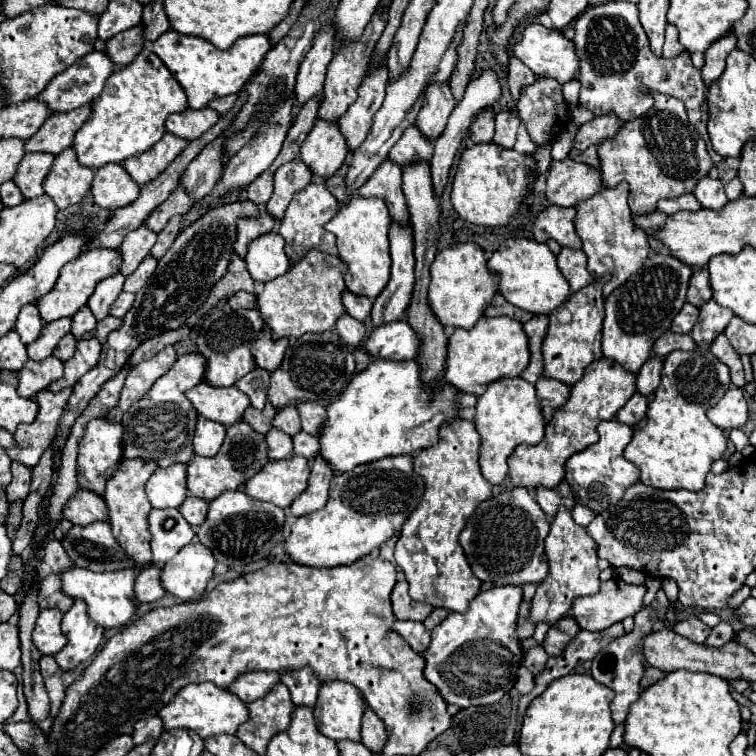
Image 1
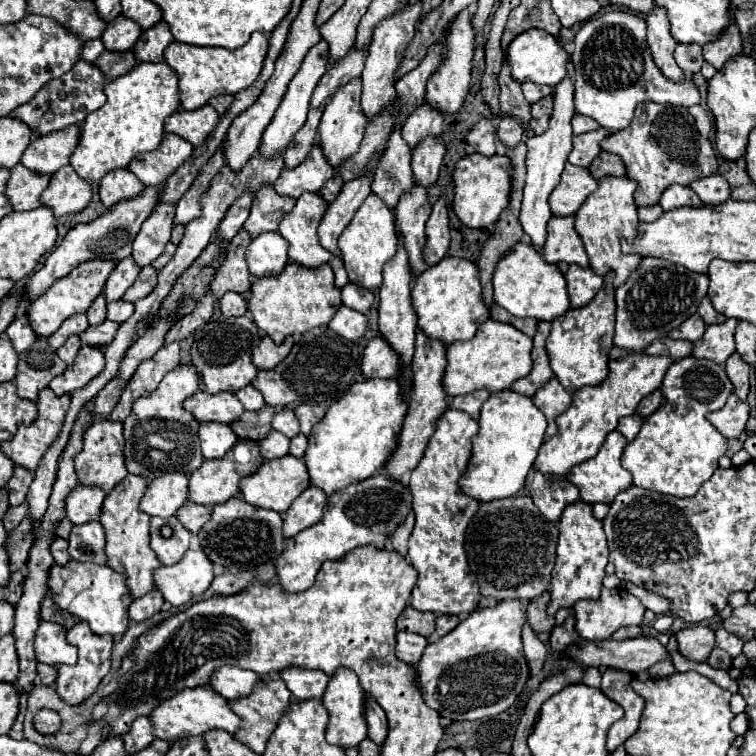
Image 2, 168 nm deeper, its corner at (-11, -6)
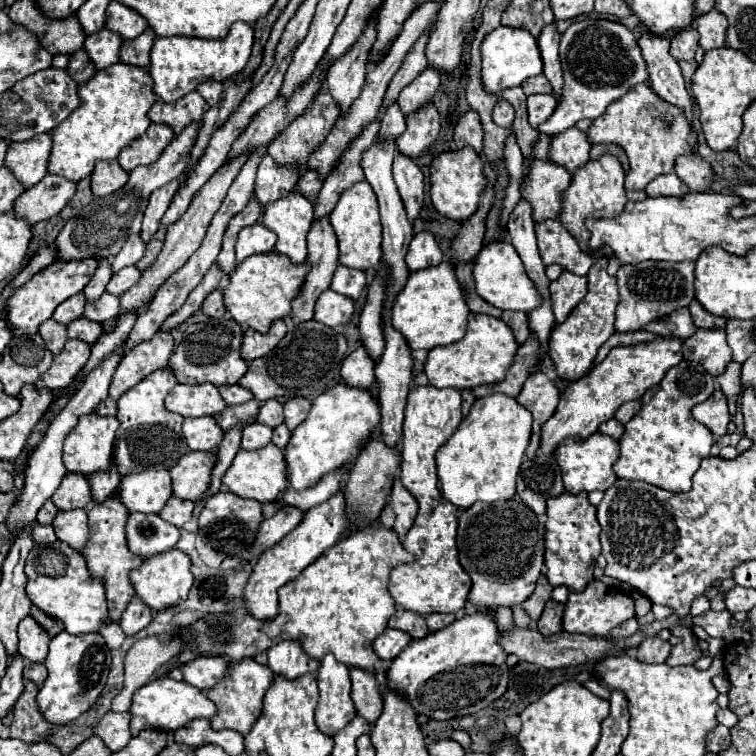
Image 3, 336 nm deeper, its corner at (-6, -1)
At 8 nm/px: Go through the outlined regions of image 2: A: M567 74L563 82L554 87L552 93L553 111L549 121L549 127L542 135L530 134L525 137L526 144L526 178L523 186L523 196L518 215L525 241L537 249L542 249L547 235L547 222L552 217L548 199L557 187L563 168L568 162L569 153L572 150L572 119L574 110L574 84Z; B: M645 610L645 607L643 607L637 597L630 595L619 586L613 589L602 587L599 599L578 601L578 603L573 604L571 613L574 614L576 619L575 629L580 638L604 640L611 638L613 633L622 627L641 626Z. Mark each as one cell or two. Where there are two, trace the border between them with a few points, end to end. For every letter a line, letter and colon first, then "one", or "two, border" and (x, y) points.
A: one
B: one

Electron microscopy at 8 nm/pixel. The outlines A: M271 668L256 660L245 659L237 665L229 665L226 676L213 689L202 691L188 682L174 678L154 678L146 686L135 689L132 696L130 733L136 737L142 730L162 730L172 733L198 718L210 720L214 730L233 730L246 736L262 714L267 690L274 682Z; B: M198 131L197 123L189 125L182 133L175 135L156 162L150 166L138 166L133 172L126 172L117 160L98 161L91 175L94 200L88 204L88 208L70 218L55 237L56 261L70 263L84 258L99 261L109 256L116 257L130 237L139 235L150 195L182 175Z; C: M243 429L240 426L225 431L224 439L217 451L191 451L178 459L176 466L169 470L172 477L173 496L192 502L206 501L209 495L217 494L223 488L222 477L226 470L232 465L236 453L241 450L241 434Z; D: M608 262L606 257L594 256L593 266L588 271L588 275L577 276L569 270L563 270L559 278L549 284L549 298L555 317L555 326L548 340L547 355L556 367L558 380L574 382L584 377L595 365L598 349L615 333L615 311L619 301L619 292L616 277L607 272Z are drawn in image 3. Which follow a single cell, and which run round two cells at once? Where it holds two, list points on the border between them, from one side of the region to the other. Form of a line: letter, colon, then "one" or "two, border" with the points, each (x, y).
A: two, border (205, 691), (216, 708), (216, 712), (210, 720)
B: two, border (129, 172), (124, 185), (110, 194), (94, 197)
C: two, border (215, 451), (217, 459), (211, 470), (208, 495)
D: two, border (586, 276), (587, 288), (585, 294), (560, 322), (555, 323)

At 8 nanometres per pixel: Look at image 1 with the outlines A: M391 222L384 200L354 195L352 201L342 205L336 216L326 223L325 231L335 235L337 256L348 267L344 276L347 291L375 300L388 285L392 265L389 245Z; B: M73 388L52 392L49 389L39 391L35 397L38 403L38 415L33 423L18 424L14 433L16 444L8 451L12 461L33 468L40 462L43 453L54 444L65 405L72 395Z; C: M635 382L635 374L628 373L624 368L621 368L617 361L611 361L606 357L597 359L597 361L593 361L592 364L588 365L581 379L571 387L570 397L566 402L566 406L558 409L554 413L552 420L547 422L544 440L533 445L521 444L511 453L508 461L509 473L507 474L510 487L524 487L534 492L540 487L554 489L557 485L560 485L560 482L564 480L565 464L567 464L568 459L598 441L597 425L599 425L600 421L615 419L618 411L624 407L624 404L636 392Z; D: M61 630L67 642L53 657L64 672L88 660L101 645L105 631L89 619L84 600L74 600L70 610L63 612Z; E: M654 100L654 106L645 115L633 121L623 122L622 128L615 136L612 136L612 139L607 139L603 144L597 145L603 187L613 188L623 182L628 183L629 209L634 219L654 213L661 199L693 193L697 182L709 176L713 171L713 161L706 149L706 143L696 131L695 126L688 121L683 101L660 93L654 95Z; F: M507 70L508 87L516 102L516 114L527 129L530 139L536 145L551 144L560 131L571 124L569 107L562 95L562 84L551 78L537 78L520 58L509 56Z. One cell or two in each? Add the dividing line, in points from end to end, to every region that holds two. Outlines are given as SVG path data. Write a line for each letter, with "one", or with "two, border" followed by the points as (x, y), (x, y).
A: one
B: one
C: one
D: one
E: one
F: two, border (537, 78), (520, 91), (516, 102)

